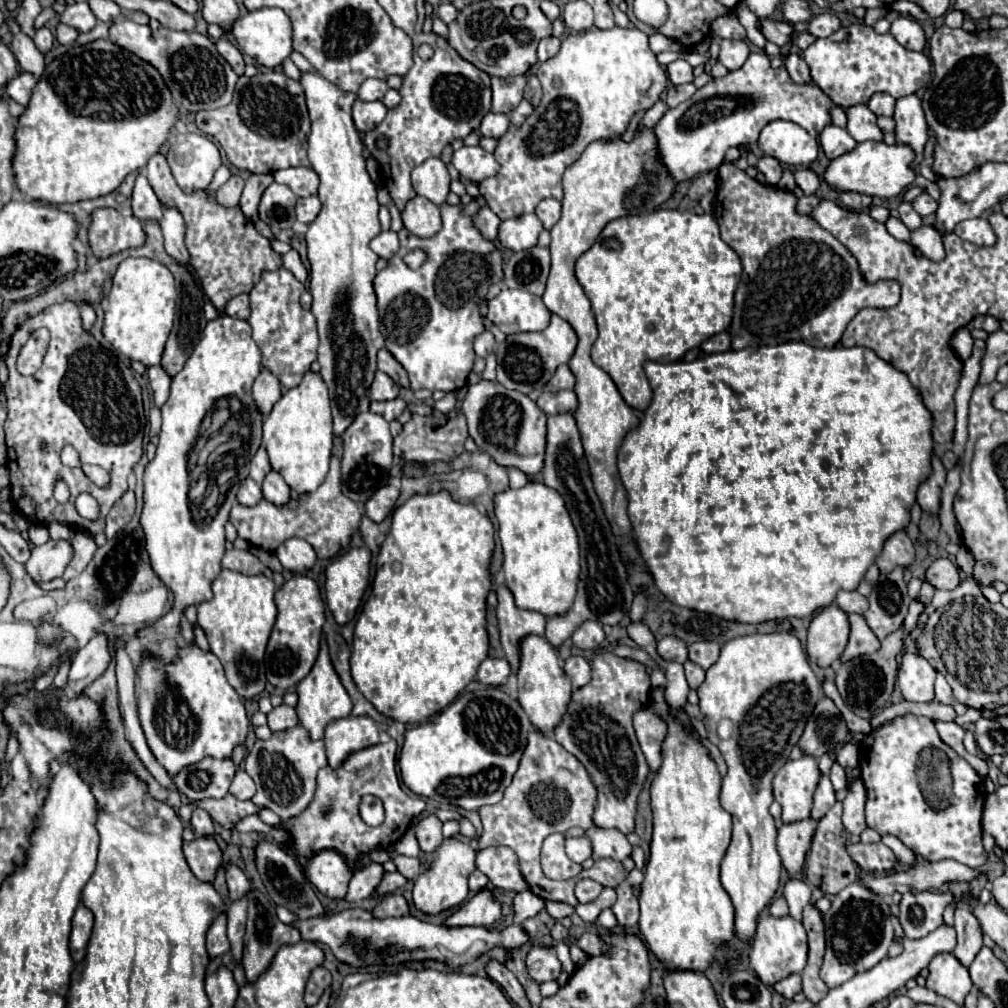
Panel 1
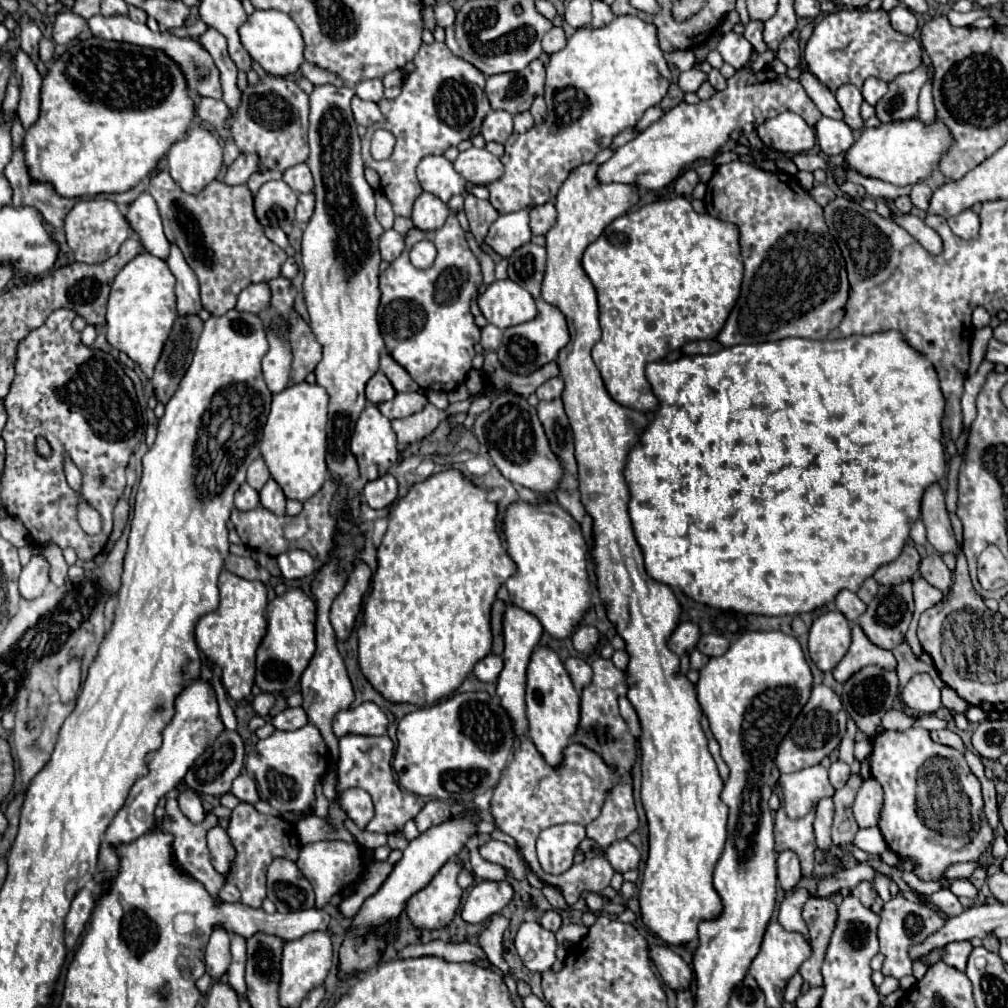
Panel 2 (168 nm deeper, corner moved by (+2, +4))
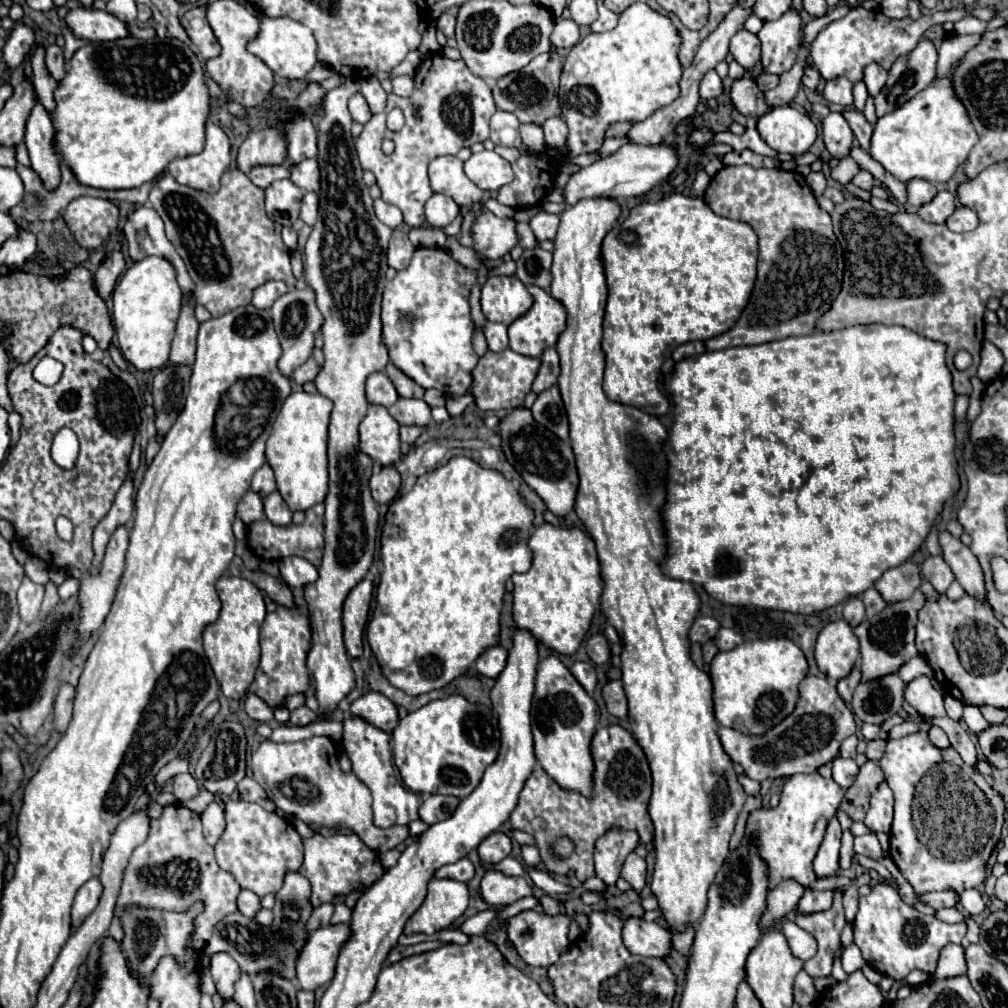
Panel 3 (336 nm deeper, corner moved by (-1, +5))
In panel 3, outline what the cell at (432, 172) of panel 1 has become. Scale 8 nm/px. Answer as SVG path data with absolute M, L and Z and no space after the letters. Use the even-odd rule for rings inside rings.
M440 156L430 162L430 184L434 192L450 196L458 206L472 208L482 202L484 192L464 174L462 160L456 156Z

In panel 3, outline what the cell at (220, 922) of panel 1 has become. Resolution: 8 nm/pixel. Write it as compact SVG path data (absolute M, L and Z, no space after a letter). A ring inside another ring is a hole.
M218 952L212 958L212 978L216 984L216 992L224 1002L232 1000L232 986L236 984L236 978L240 978L240 966L236 966L236 960L226 954L226 952Z

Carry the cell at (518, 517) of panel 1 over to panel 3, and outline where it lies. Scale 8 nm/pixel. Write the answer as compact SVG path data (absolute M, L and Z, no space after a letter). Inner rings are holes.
M546 522L534 530L528 546L534 552L532 568L512 576L516 628L528 630L546 648L570 656L586 638L604 588L594 540L578 528L554 528Z

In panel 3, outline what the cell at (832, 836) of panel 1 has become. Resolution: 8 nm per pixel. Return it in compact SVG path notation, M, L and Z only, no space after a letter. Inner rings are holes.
M868 760L864 766L860 766L856 782L846 790L846 796L842 800L842 810L856 822L864 820L870 804L870 796L876 792L876 786L884 782L884 772L880 770L878 762Z

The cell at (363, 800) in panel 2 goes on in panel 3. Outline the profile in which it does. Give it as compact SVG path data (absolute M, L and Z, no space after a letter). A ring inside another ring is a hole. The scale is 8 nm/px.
M312 736L308 740L300 740L300 742L292 742L292 744L276 744L272 740L264 740L258 746L258 750L252 754L252 774L262 784L268 798L280 810L284 810L288 816L300 818L314 832L318 832L320 828L338 830L344 826L344 828L350 828L354 834L358 834L362 838L362 842L366 842L368 848L380 852L380 854L396 848L400 842L404 842L410 836L408 826L390 826L386 830L376 828L372 822L372 794L370 794L368 786L364 786L364 782L360 782L352 772L342 772L338 760L339 753L336 746L326 736Z

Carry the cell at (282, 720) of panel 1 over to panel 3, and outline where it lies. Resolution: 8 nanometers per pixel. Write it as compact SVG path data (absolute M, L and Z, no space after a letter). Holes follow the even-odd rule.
M300 706L300 708L296 708L296 710L292 712L290 724L294 724L294 726L306 726L306 724L316 722L316 718L318 718L318 714L312 712L308 706Z

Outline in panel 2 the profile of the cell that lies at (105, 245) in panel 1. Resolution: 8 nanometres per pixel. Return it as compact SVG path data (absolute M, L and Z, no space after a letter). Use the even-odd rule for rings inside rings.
M91 199L91 201L79 201L69 215L65 217L65 231L67 231L67 243L75 253L77 261L83 263L103 263L109 257L113 257L121 243L133 235L133 229L129 227L129 221L119 211L119 207L113 201L107 199Z

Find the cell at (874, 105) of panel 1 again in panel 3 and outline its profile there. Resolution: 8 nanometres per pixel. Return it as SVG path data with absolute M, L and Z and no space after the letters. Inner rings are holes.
M868 64L864 68L864 84L868 86L868 94L876 96L888 80L888 72L880 64Z

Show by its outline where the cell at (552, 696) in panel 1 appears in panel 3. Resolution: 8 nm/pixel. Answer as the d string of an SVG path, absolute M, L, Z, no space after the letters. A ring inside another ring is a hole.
M556 658L540 662L536 674L536 692L532 698L532 736L538 764L564 790L580 792L592 798L592 734L598 724L598 706L592 696L576 682L570 670Z

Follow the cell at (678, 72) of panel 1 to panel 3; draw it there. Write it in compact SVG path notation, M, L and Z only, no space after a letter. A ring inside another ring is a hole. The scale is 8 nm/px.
M716 70L706 72L706 76L700 82L700 96L702 96L702 100L718 98L722 92L724 92L724 84L722 84L722 78L716 74Z

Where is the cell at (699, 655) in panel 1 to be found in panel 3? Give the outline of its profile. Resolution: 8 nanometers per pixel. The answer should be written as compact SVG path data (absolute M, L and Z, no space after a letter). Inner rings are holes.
M722 628L718 634L716 634L716 644L720 650L732 650L736 646L740 646L744 642L744 636L732 628Z

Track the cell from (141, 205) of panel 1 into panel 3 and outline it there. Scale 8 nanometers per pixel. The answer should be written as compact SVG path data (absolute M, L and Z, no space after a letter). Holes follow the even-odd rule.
M150 206L136 208L126 220L124 236L128 240L128 252L130 252L132 262L140 262L148 256L166 258L176 270L178 286L182 288L184 300L194 294L194 282L188 276L180 254L176 254L174 246L166 238L164 222L160 220L160 216L156 214L154 208L150 208Z

